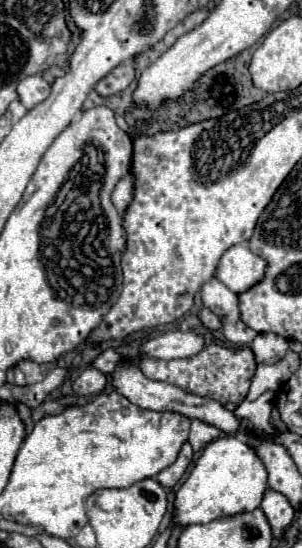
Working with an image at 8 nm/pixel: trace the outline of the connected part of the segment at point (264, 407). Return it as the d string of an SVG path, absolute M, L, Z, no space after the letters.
M267 391L257 401L243 401L233 413L239 419L247 419L255 431L261 431L267 435L277 435L279 431L275 431L275 427L269 423L273 399L275 399L275 393Z

